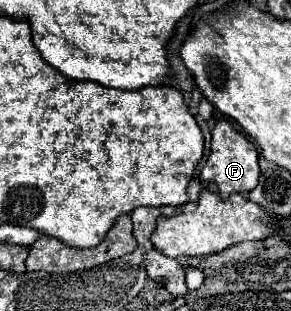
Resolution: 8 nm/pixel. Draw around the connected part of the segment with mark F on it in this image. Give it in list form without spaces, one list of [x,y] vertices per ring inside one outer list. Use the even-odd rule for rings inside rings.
[[[218,121],[212,129],[212,147],[210,157],[206,159],[200,179],[214,181],[220,189],[220,197],[228,199],[232,193],[248,193],[258,185],[260,167],[258,167],[258,151],[252,141],[248,141],[240,131],[236,131],[228,121]]]

